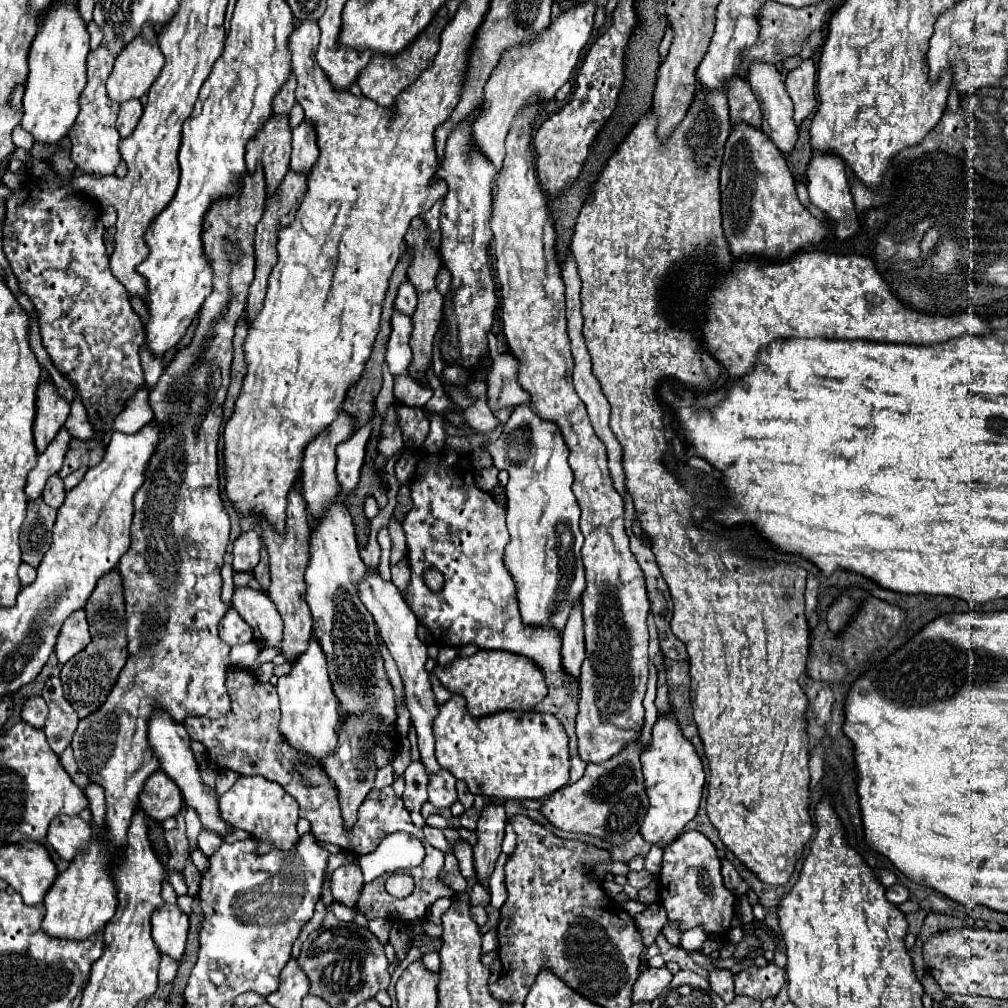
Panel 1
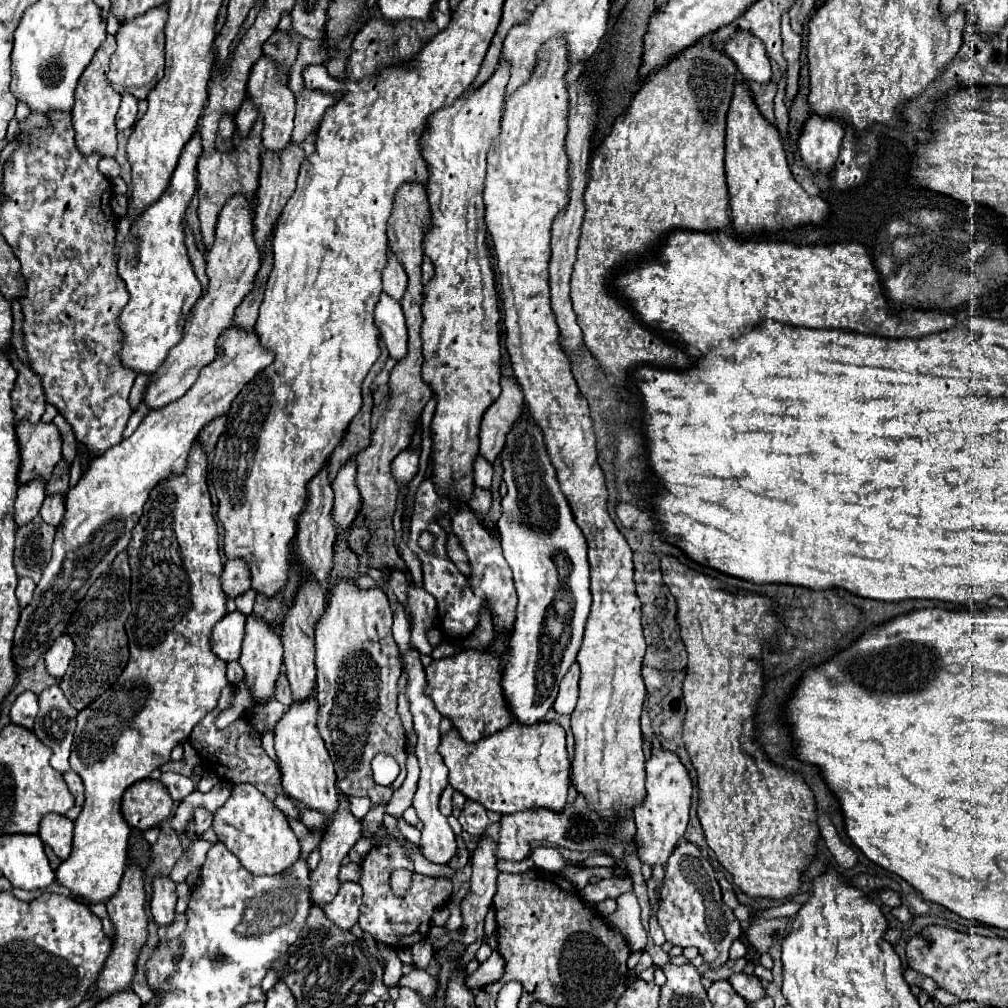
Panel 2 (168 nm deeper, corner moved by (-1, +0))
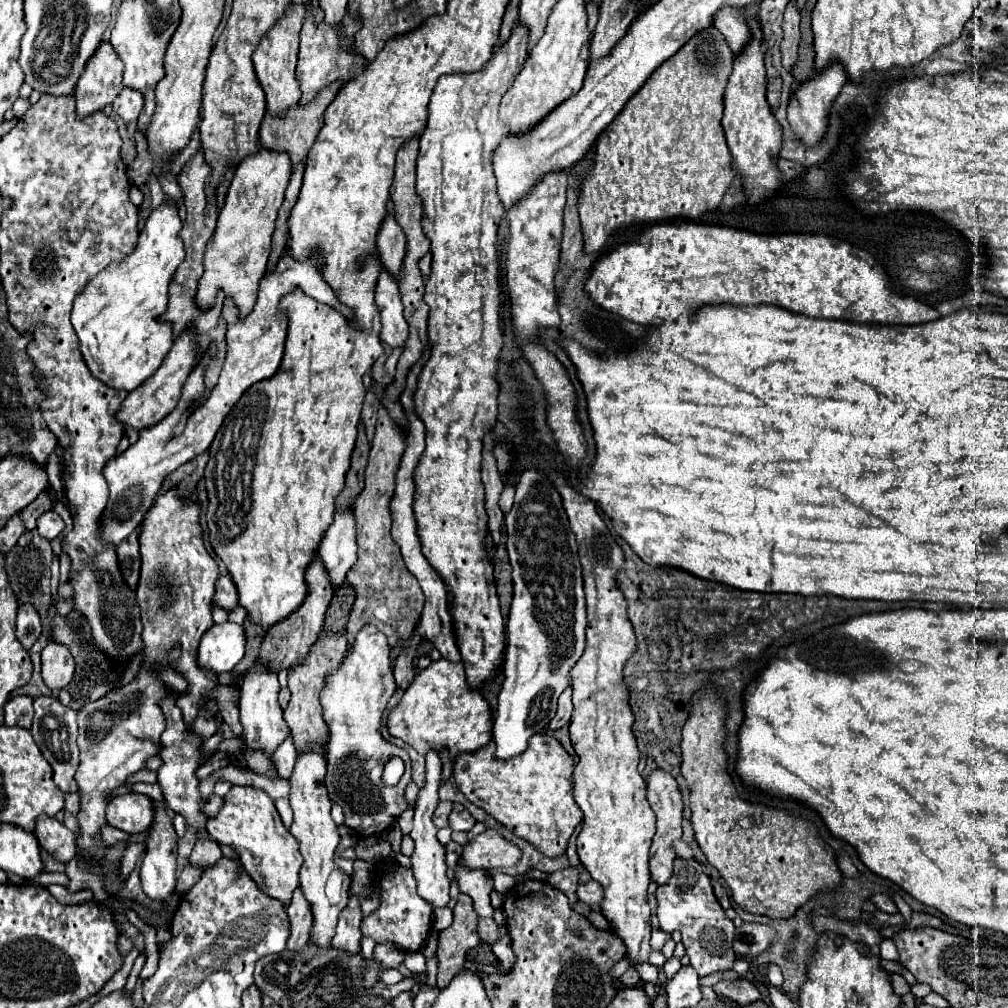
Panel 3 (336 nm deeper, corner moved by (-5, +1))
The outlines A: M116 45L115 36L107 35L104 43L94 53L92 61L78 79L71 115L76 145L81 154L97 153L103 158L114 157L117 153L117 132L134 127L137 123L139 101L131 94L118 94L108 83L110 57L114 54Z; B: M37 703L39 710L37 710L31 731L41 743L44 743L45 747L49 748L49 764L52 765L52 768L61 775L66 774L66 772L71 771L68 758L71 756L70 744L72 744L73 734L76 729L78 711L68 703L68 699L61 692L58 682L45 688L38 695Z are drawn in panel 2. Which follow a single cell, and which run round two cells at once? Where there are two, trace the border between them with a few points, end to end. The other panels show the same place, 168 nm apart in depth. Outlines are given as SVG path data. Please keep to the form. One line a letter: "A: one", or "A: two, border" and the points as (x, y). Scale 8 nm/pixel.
A: two, border (121, 95), (114, 118), (117, 131)
B: one

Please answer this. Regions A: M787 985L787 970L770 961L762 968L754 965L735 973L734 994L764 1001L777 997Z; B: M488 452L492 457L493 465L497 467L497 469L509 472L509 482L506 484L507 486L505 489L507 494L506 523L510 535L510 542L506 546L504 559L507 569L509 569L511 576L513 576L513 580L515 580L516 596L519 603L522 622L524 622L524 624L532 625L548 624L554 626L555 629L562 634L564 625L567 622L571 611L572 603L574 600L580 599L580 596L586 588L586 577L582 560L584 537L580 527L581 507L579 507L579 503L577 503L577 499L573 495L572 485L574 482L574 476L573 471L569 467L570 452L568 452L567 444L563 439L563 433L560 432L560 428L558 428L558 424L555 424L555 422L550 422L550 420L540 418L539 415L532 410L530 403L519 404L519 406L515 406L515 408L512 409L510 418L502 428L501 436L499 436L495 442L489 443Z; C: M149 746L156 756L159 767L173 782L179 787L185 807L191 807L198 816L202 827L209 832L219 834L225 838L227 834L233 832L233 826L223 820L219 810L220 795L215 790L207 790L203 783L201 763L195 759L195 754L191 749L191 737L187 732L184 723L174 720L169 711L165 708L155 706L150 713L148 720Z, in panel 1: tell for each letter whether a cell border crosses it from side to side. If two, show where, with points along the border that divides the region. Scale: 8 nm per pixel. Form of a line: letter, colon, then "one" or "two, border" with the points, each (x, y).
A: one
B: one
C: one

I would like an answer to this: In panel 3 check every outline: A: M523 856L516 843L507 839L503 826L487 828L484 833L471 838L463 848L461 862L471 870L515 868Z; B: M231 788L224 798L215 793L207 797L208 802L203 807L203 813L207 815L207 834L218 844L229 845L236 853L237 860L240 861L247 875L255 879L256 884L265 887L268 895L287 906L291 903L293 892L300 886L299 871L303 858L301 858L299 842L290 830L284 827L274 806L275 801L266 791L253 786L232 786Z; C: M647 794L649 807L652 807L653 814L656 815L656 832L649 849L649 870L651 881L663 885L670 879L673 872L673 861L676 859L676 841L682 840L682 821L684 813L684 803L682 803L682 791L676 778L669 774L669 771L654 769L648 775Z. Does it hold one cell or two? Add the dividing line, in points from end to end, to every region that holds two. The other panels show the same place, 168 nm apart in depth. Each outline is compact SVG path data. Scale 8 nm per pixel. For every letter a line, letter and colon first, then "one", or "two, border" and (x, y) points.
A: one
B: two, border (224, 798), (222, 805), (215, 815), (207, 819)
C: one

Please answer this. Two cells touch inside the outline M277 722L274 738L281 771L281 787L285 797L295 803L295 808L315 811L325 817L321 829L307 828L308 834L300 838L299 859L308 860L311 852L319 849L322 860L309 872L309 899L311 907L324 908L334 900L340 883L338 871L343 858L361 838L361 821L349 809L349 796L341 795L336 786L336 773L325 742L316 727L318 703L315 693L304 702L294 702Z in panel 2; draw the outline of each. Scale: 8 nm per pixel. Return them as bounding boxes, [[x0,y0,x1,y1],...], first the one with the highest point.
[[274,693,340,861],[309,794,361,908]]

